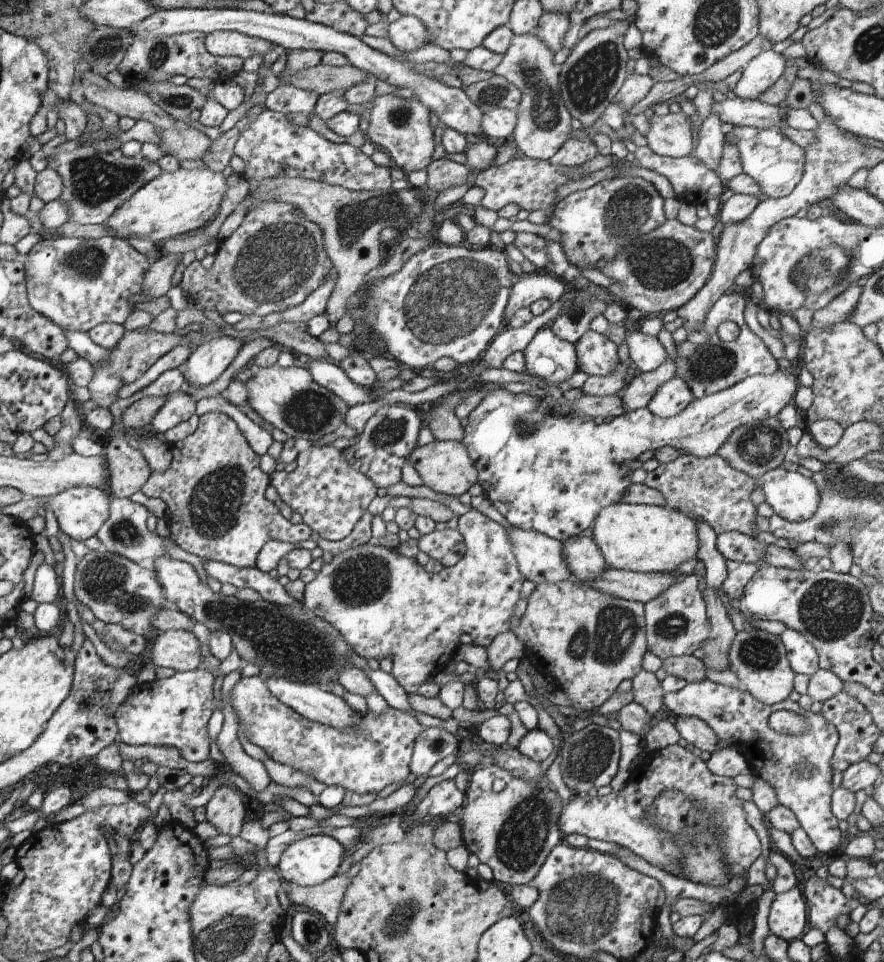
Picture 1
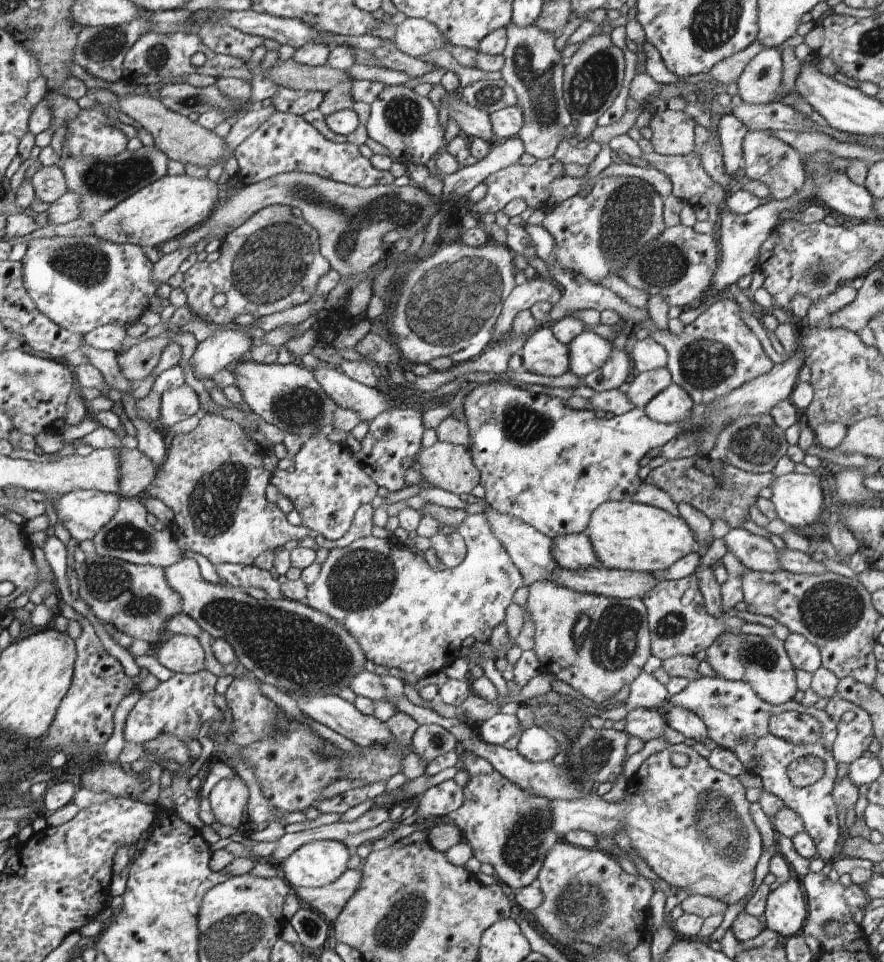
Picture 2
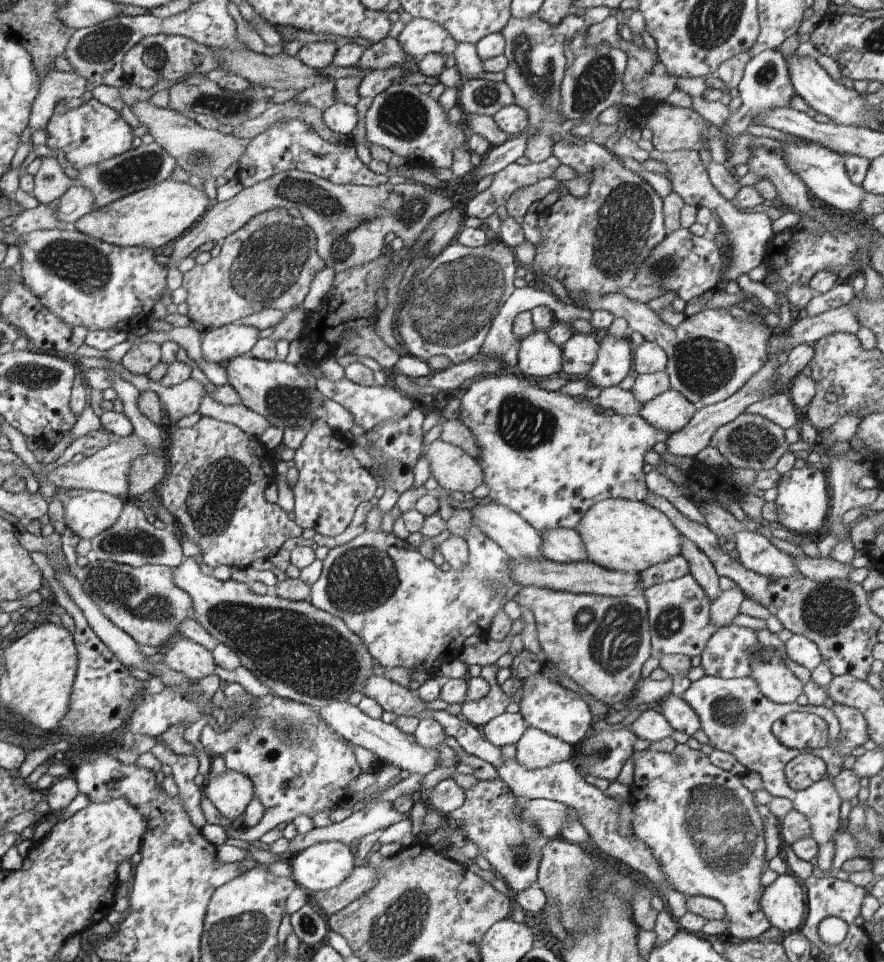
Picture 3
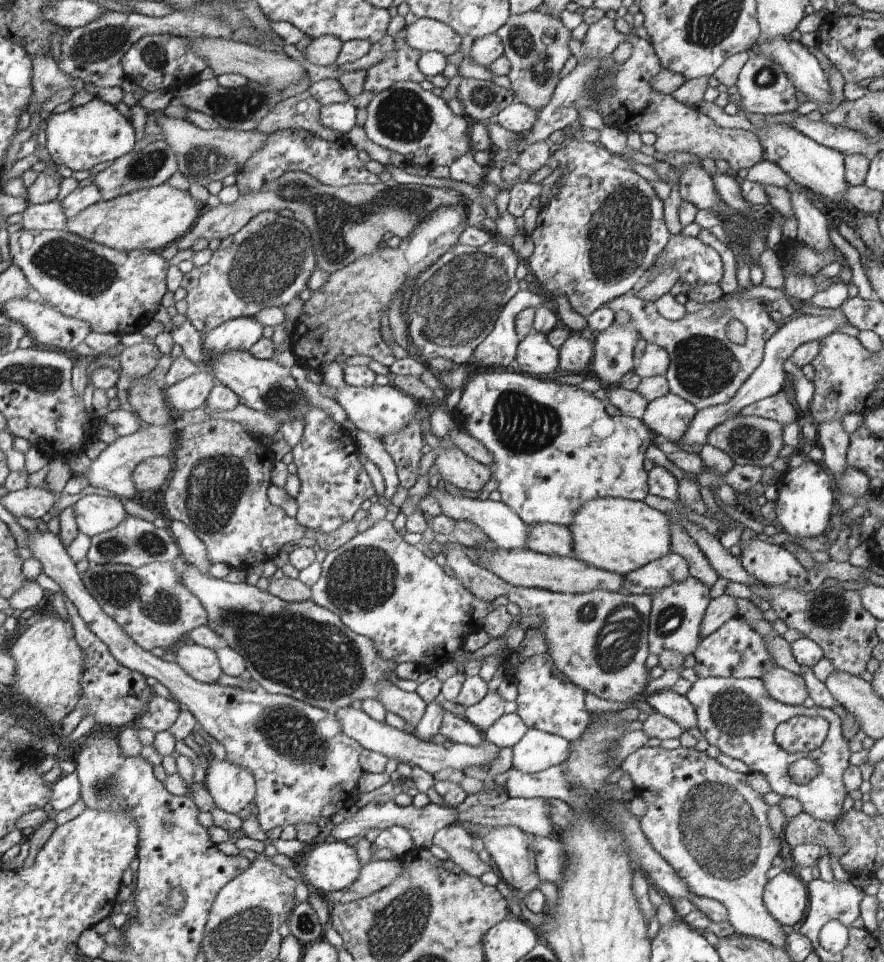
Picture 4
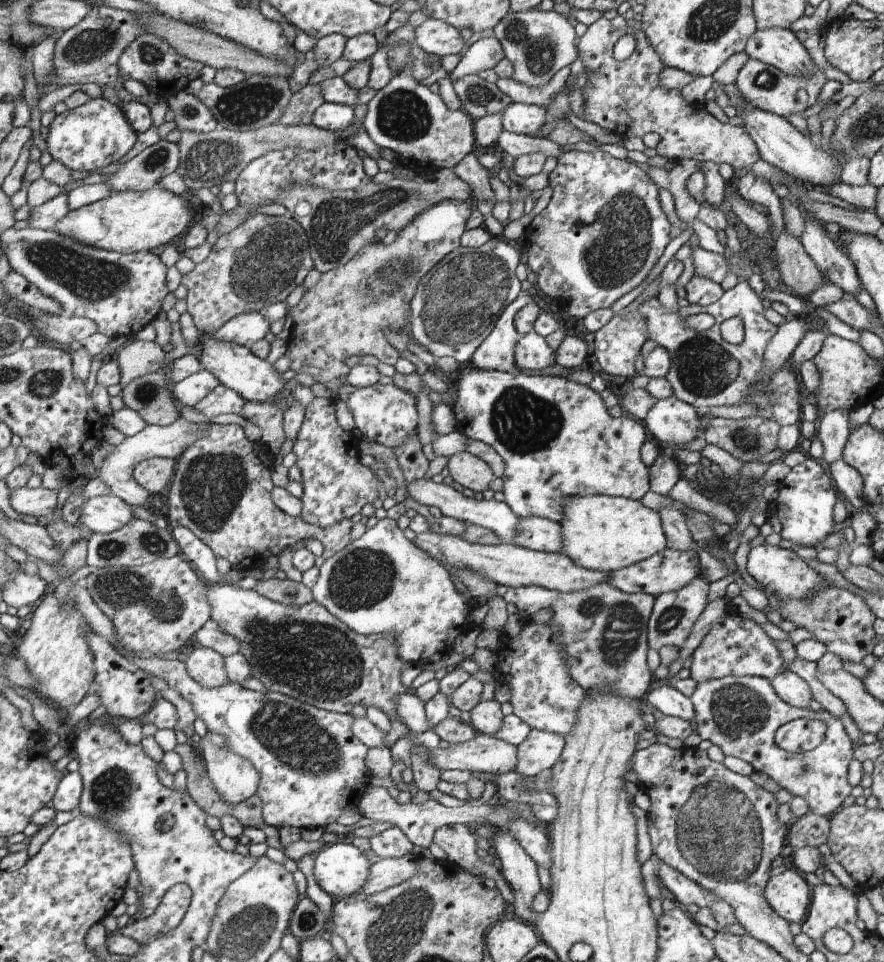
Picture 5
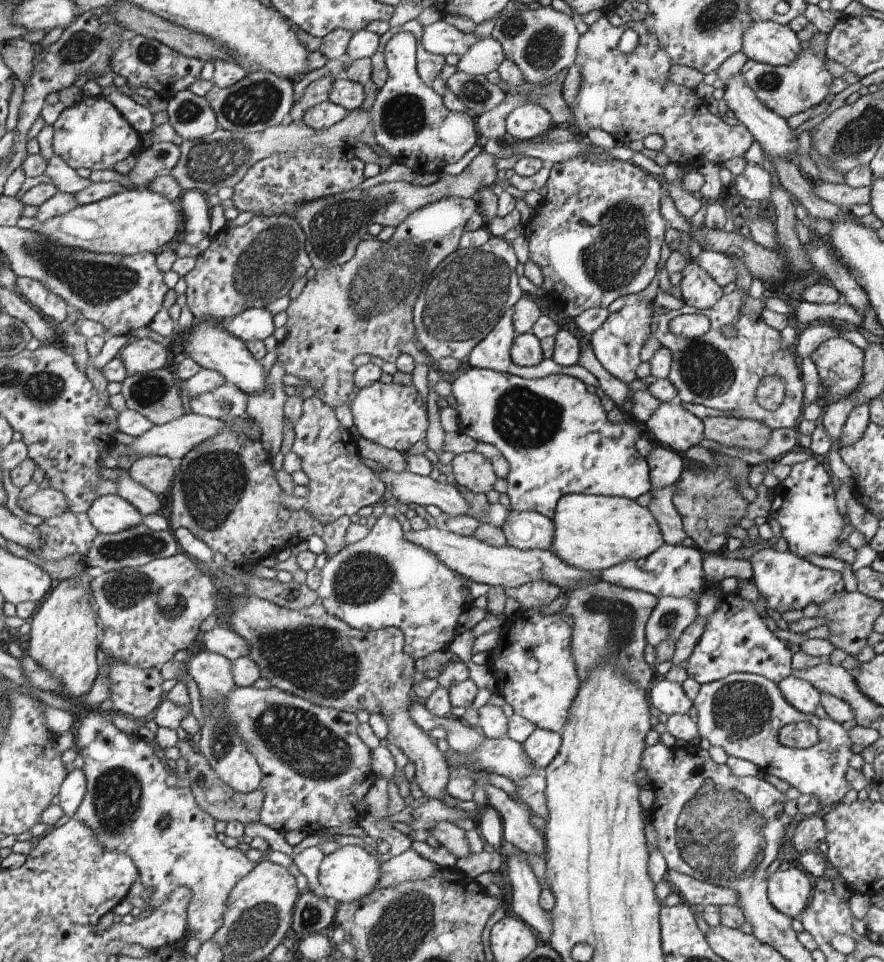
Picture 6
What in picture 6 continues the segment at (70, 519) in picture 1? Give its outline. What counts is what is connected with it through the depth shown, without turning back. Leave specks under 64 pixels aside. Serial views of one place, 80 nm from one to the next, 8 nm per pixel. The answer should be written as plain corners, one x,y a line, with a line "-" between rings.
118,494
98,497
87,510
91,522
100,533
119,533
142,525
143,513

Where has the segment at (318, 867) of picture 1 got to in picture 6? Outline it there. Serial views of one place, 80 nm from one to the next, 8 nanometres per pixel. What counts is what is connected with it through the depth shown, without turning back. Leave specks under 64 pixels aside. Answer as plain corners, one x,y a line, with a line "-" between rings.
358,845
341,846
334,853
326,855
319,868
319,882
329,900
340,903
353,903
367,897
376,890
382,877
382,864
376,856
368,854

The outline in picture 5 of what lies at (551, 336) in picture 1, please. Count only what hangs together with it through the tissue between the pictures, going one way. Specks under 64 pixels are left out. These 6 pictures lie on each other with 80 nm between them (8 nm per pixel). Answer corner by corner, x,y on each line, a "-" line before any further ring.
532,330
520,337
515,346
515,363
520,370
539,374
555,362
555,352
548,346
547,339

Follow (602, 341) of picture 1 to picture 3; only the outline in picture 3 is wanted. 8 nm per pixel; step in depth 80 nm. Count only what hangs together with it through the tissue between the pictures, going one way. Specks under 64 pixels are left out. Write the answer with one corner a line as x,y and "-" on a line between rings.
576,332
563,344
562,374
564,376
568,378
588,376
599,351
598,338
599,335

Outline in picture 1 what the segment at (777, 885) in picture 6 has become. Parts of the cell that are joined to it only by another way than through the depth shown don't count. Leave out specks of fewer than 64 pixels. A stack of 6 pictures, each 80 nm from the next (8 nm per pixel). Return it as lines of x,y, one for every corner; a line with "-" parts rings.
800,886
776,892
768,917
770,934
785,941
800,939
808,930
807,900

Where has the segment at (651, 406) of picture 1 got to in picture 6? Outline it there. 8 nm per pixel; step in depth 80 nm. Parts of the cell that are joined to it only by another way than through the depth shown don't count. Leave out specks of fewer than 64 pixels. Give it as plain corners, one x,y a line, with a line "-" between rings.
662,403
644,424
654,440
680,454
705,438
703,420
682,408
681,404

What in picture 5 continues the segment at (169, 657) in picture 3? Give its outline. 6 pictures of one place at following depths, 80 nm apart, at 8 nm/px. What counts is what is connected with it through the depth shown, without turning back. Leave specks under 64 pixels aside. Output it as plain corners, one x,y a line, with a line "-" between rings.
198,646
180,659
184,660
191,677
205,689
218,688
230,683
225,658
215,650

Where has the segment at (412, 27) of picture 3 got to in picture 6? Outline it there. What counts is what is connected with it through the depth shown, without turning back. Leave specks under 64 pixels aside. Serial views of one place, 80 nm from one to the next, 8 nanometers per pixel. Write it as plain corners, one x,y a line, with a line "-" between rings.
442,18
423,28
422,46
432,54
466,54
470,47
478,41
474,33
458,30
453,24

